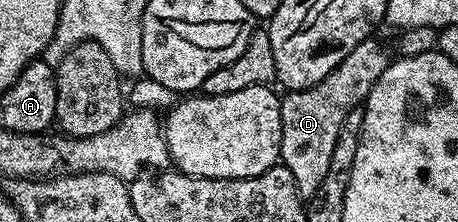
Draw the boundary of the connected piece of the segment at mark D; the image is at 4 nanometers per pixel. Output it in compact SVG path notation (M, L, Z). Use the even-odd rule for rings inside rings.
M379 45L361 46L357 52L350 51L321 82L311 88L291 90L280 99L281 106L281 150L282 167L293 174L300 196L309 198L321 186L325 174L329 174L329 162L333 158L333 146L337 146L337 134L349 114L349 110L360 107L373 90L379 70L388 68L392 60L385 60Z

